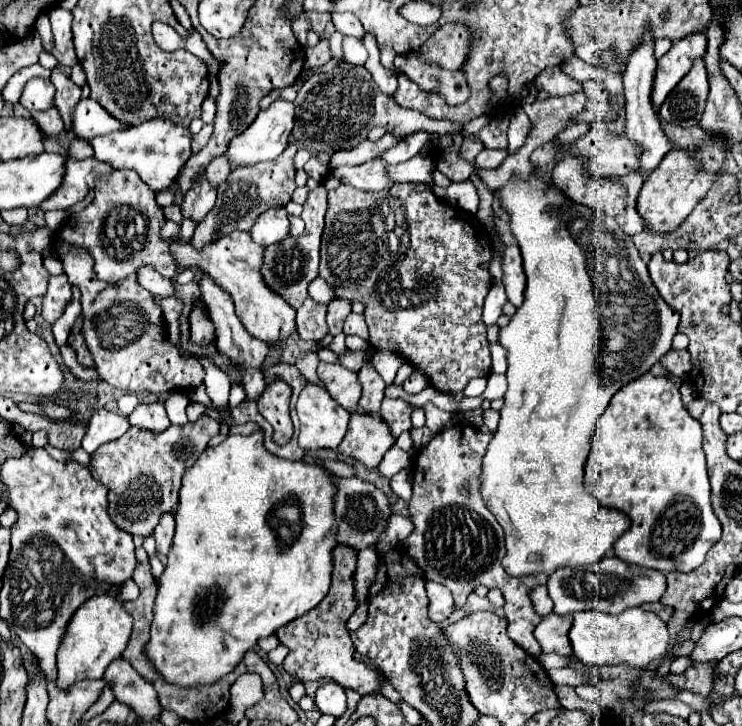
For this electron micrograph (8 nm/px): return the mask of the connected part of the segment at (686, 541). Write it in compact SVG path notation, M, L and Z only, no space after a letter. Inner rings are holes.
M645 373L623 385L613 395L607 411L603 413L603 421L599 421L599 439L593 439L591 453L585 463L585 485L601 505L621 509L631 517L631 529L615 543L615 555L627 563L659 571L691 571L703 563L707 551L721 537L723 527L709 501L701 425L689 415L681 403L677 385L667 375L655 377Z

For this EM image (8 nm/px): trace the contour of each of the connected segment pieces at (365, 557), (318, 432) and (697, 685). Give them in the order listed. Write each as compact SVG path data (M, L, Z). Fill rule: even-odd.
M363 549L359 553L357 569L355 569L355 575L353 575L357 607L361 607L367 601L367 591L369 591L369 585L373 581L375 569L377 569L377 551L375 549Z
M307 383L297 399L297 415L299 415L299 445L303 449L321 449L321 447L337 447L347 431L347 423L351 413L345 411L323 385L317 383Z
M703 661L703 663L693 663L685 673L681 675L671 675L671 683L679 685L681 689L691 689L693 693L709 693L715 683L715 667L717 661Z

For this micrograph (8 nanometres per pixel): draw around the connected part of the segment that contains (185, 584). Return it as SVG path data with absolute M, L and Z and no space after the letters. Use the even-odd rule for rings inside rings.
M263 429L251 435L229 435L221 445L205 449L197 463L187 469L179 491L175 539L163 579L159 579L151 639L145 649L153 667L169 683L179 687L215 683L235 669L243 653L257 645L257 639L273 635L275 629L301 617L327 595L333 549L339 545L335 521L337 485L331 479L331 471L317 463L291 461L269 453L263 445ZM285 507L293 507L293 525L301 527L291 527L291 545L281 541L277 527L271 523L281 517L279 513Z

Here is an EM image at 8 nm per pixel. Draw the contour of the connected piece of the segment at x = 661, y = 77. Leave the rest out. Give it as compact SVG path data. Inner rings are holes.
M703 31L689 33L673 43L673 47L659 59L659 69L655 73L655 91L651 99L655 101L657 107L665 101L667 93L675 89L681 77L691 71L693 61L703 57L705 53L707 53L707 35Z

